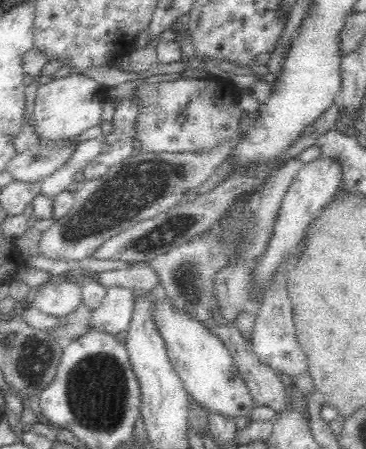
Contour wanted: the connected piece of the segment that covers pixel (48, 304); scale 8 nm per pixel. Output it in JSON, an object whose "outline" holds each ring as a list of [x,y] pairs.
{"outline":[[[52,278],[32,291],[30,303],[53,317],[67,315],[81,302],[82,288],[60,278]]]}

